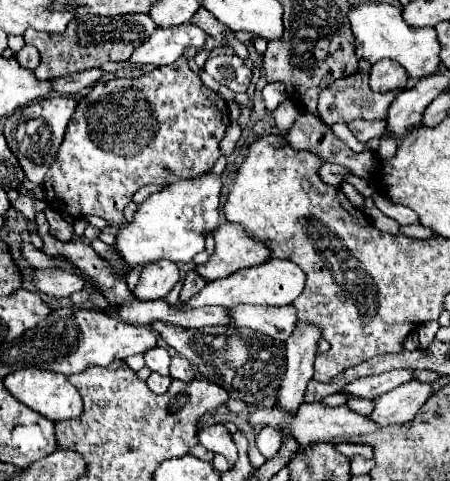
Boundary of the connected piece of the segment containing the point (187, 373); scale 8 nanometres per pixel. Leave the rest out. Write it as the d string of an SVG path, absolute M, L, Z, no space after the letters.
M174 356L172 364L170 364L170 376L174 380L182 380L182 382L194 382L196 380L196 372L190 366L190 362L186 358Z

